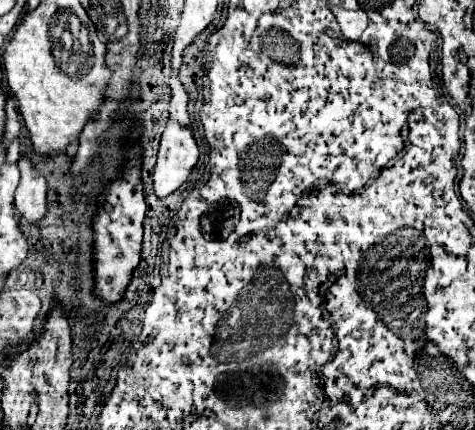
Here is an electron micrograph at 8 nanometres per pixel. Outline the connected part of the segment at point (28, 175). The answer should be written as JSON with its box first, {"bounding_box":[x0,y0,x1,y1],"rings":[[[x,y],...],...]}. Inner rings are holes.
{"bounding_box":[16,159,46,225],"rings":[[[20,159],[18,167],[22,179],[16,189],[16,209],[30,225],[36,225],[46,215],[46,179],[32,167],[28,159]]]}

